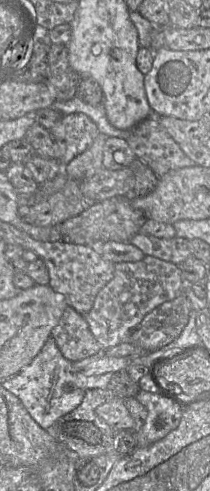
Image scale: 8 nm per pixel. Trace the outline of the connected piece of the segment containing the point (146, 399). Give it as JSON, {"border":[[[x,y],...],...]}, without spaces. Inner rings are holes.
{"border":[[[143,390],[135,398],[148,412],[144,425],[135,430],[136,447],[146,447],[161,440],[179,425],[183,410],[172,400]]]}

